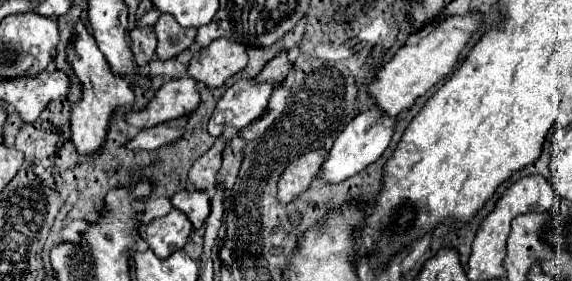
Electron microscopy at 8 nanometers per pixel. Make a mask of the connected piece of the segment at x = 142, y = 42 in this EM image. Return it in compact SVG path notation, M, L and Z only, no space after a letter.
M135 27L129 33L131 47L135 53L135 61L141 69L147 67L147 63L155 57L155 47L157 47L157 35L153 27Z

